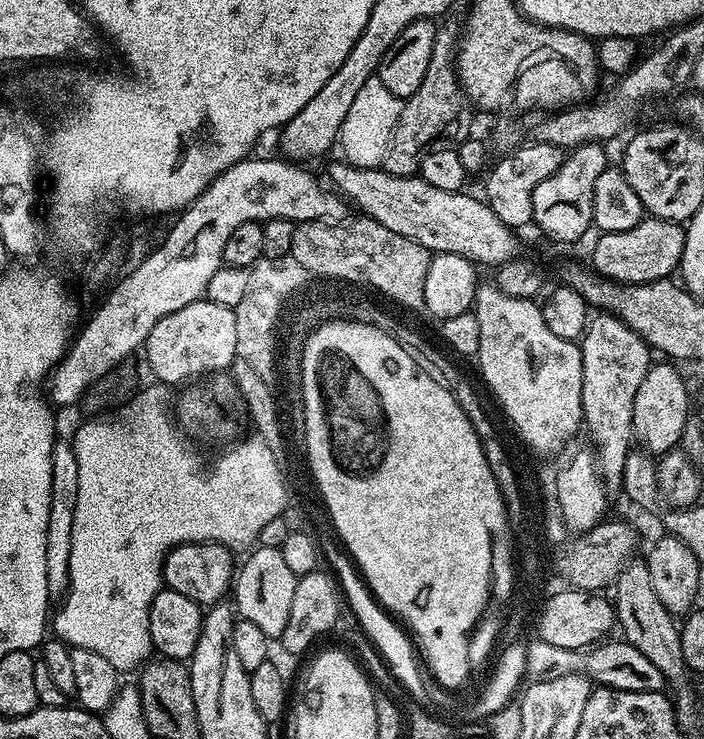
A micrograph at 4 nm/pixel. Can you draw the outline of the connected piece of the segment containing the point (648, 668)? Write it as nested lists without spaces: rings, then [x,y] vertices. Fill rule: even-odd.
[[[539,638],[533,639],[527,647],[526,675],[531,682],[549,681],[550,678],[565,677],[566,674],[578,673],[587,676],[601,687],[626,690],[627,692],[652,693],[665,689],[664,675],[650,658],[644,657],[634,646],[625,640],[599,643],[588,651],[583,649],[553,646]]]

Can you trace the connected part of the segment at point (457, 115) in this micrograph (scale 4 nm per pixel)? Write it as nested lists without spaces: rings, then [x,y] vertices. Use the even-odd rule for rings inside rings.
[[[445,19],[437,25],[434,47],[431,50],[430,63],[426,66],[425,77],[414,94],[408,96],[402,104],[400,118],[391,134],[387,154],[384,156],[381,168],[394,177],[408,177],[419,173],[423,154],[444,132],[454,124],[466,130],[472,122],[471,105],[465,102],[460,91],[460,81],[456,74],[456,49],[462,31],[461,23]]]

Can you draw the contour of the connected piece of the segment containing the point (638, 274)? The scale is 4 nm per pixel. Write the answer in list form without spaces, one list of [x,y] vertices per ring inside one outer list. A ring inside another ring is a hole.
[[[645,218],[634,230],[600,232],[592,248],[590,267],[593,272],[617,284],[649,284],[655,280],[667,280],[680,265],[685,248],[685,227],[674,220]]]

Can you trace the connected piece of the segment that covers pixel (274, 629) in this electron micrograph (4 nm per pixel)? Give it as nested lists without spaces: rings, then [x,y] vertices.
[[[256,546],[244,558],[244,565],[241,568],[239,565],[234,576],[235,611],[239,619],[254,622],[262,634],[278,638],[286,630],[286,622],[290,619],[290,606],[294,603],[294,586],[298,577],[294,570],[290,570],[290,566],[286,566],[279,548]]]

